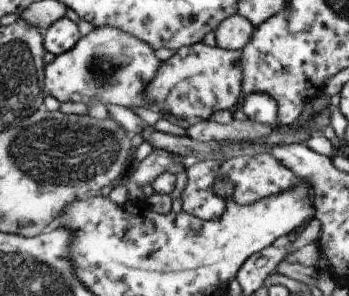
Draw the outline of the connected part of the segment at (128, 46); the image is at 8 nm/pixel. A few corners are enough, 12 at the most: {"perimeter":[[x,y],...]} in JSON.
{"perimeter":[[94,28],[43,69],[46,96],[147,107],[153,49]]}

